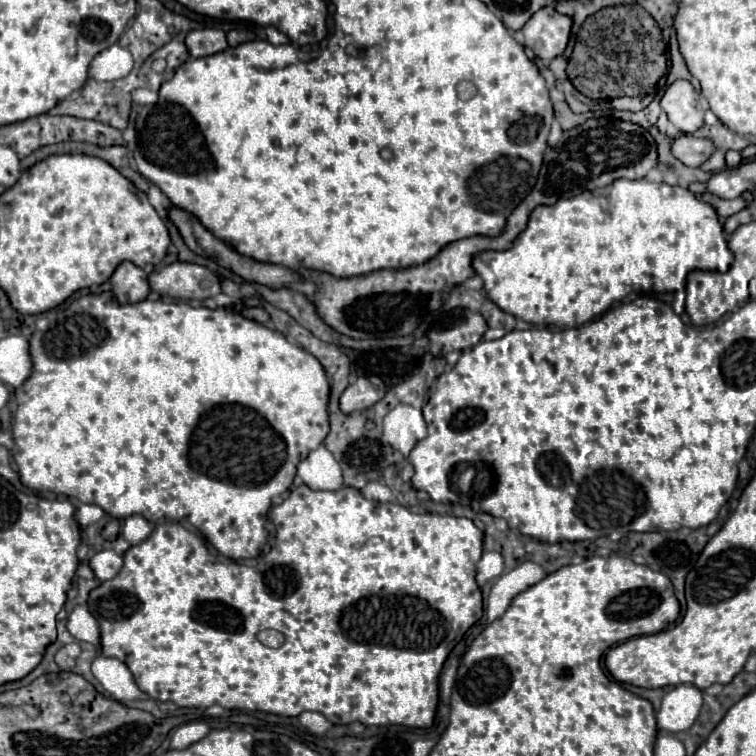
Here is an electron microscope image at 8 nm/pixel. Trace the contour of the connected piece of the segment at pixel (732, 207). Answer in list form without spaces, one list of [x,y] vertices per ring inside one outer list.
[[[703,193],[701,197],[717,209],[717,213],[719,213],[721,219],[727,219],[727,217],[731,217],[731,215],[735,215],[741,209],[747,207],[747,203],[745,203],[743,197],[737,197],[737,199],[721,199],[721,197],[713,195],[713,193]]]

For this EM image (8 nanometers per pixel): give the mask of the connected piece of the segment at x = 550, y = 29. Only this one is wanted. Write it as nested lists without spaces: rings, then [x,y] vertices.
[[[543,7],[523,27],[525,45],[529,45],[543,61],[551,61],[565,51],[571,25],[571,17],[557,13],[555,7]]]

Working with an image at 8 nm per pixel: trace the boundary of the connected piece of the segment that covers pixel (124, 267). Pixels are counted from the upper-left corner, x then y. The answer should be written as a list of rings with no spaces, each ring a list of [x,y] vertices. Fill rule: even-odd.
[[[129,261],[117,267],[113,277],[109,279],[109,285],[121,303],[137,303],[147,299],[149,295],[147,273]]]

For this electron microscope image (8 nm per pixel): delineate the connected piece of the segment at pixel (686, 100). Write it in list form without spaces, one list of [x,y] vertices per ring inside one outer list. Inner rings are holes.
[[[677,79],[667,87],[661,107],[667,111],[669,121],[675,123],[683,133],[697,131],[703,125],[703,115],[707,109],[701,91],[697,91],[687,79]]]

